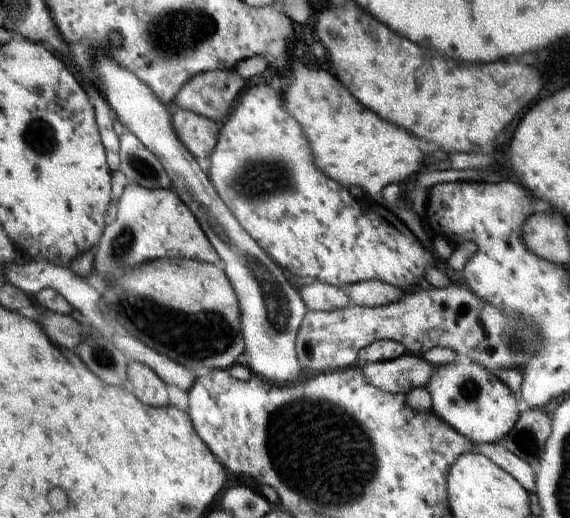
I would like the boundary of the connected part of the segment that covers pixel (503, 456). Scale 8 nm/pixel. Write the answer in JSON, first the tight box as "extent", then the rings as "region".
{"extent":[475,444,537,494],"region":[[[478,444],[475,446],[477,450],[475,453],[483,454],[487,458],[507,471],[531,494],[536,494],[537,486],[535,484],[535,470],[527,464],[524,460],[521,460],[518,456],[515,456],[513,452],[507,450],[503,445],[495,444]]]}

